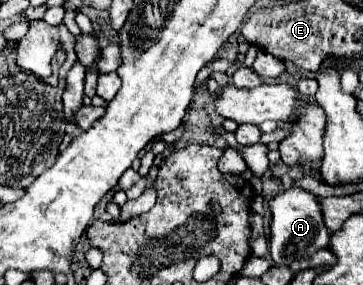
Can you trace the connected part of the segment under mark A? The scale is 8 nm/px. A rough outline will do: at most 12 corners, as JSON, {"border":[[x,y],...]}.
{"border":[[288,188],[270,200],[274,264],[326,248],[318,196]]}

